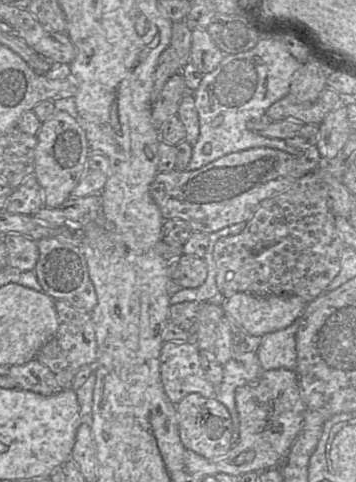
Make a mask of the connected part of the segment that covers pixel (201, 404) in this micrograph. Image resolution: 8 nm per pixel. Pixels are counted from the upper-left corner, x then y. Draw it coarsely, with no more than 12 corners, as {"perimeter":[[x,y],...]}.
{"perimeter":[[191,393],[176,404],[183,445],[212,459],[238,440],[216,398]]}

